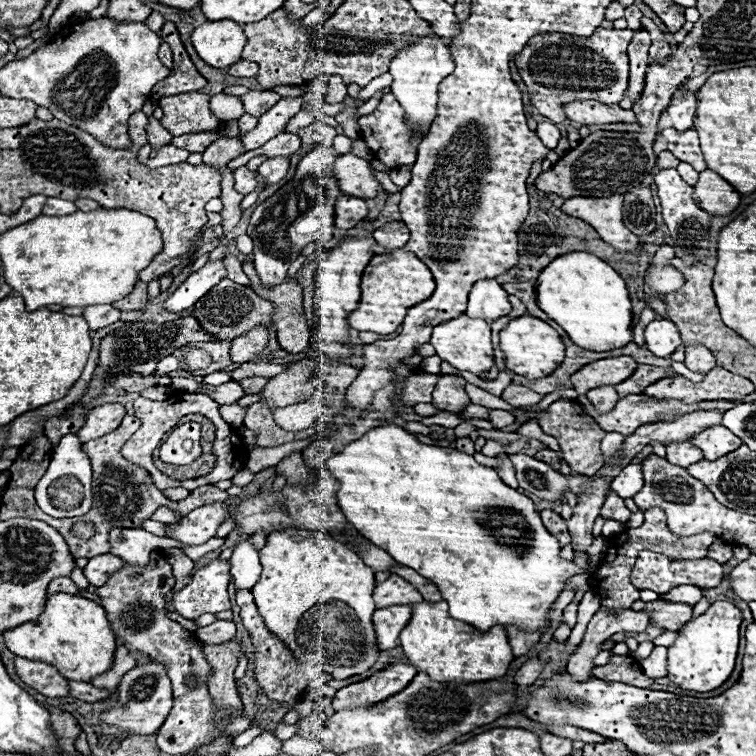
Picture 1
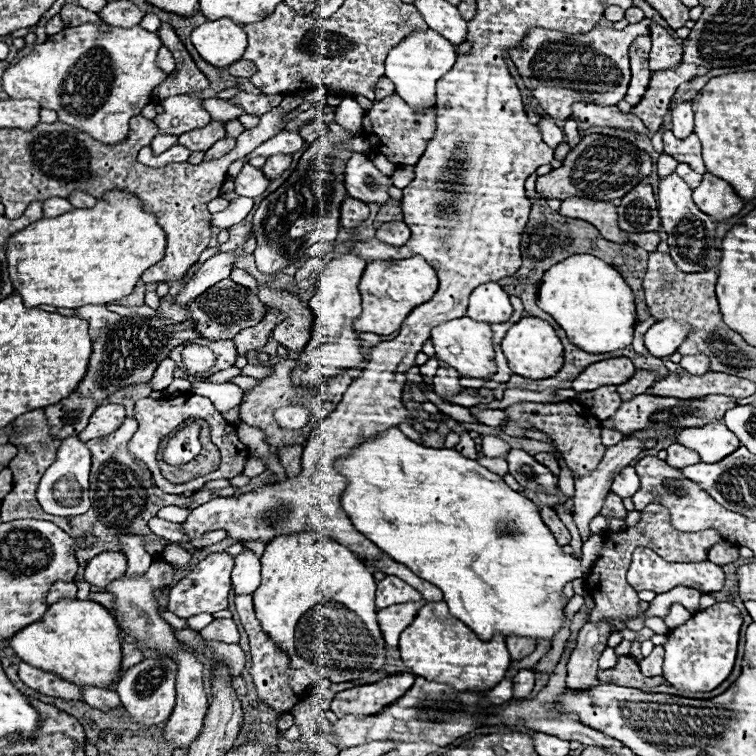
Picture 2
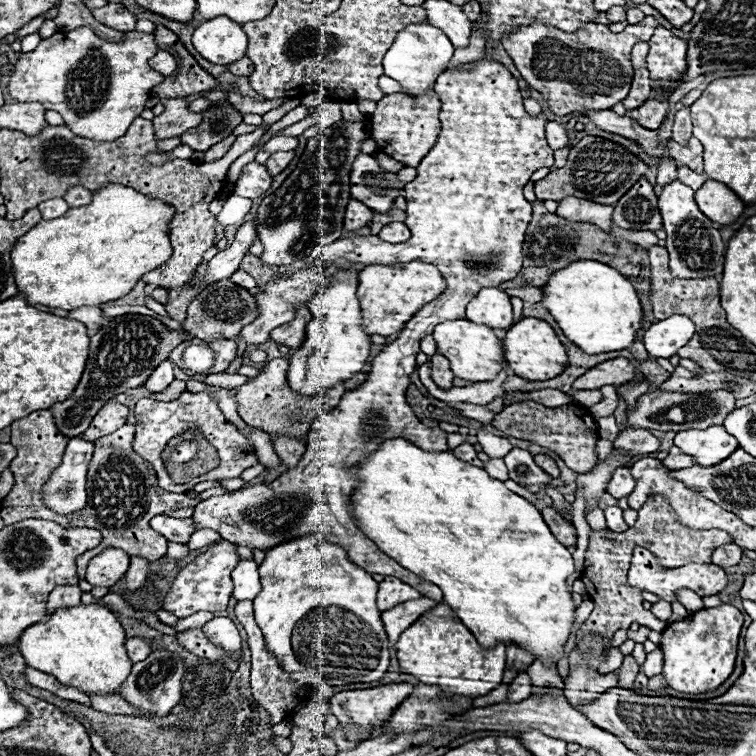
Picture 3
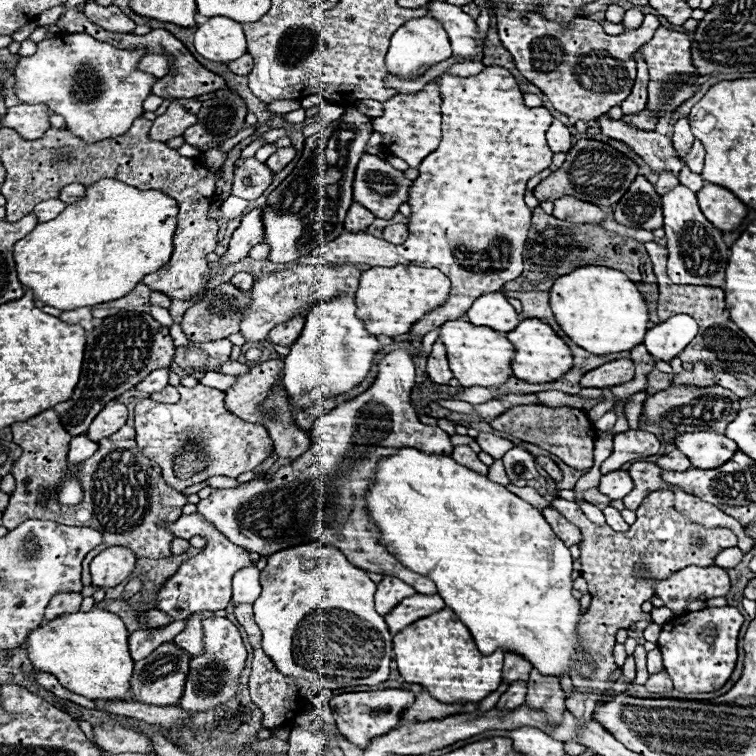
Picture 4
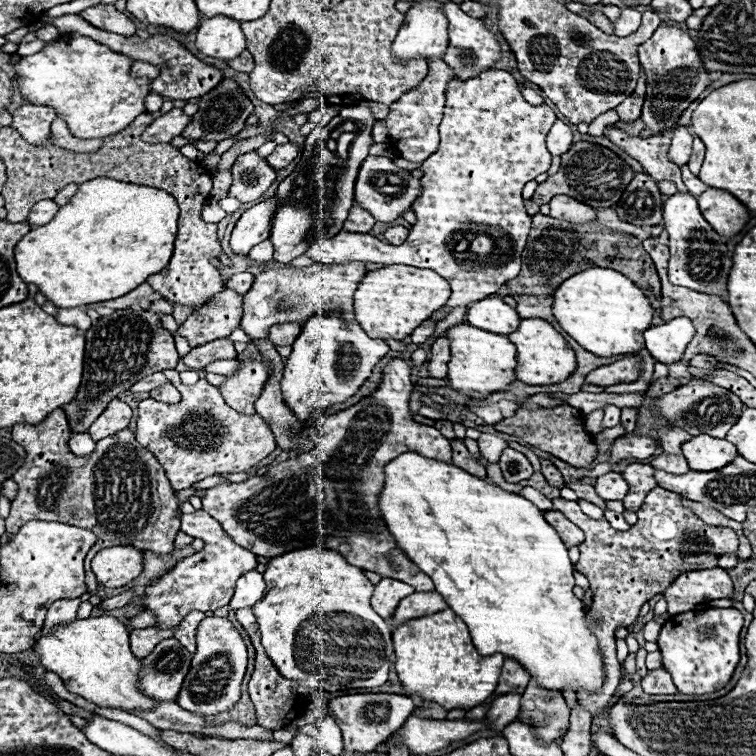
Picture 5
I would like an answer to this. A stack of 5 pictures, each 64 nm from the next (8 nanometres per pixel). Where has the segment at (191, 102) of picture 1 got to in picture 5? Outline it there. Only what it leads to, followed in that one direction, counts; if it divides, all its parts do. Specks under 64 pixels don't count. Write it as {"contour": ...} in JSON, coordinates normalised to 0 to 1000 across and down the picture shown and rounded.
{"contour":[[[228,143],[225,148],[206,156],[188,177],[193,190],[222,190],[228,183],[238,180],[241,172],[251,164],[251,153],[241,151],[238,143]]]}

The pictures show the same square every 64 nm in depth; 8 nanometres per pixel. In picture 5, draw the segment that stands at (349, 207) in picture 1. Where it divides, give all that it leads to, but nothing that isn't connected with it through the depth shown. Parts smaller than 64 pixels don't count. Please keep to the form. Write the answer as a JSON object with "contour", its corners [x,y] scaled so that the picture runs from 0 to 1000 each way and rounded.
{"contour":[[[468,270],[468,272],[463,275],[463,283],[460,283],[458,294],[455,294],[455,304],[484,310],[484,307],[492,304],[495,294],[497,294],[497,291],[489,286],[487,278],[481,278],[481,275],[476,275],[474,270]]]}

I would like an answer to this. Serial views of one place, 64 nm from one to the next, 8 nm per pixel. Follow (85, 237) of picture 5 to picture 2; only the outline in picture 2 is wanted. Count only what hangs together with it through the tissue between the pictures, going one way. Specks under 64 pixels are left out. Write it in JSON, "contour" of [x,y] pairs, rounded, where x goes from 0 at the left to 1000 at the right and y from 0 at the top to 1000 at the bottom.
{"contour":[[[143,254],[127,265],[124,275],[101,275],[77,288],[56,288],[37,302],[11,315],[11,360],[21,386],[29,392],[32,405],[74,405],[106,407],[114,402],[146,402],[169,392],[188,360],[201,354],[220,336],[220,307],[209,299],[209,288],[188,275],[188,267],[167,254]]]}

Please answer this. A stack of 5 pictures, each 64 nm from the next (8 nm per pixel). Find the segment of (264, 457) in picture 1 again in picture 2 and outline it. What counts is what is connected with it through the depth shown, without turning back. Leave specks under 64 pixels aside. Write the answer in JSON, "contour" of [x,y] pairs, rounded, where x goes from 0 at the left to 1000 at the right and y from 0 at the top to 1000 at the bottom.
{"contour":[[[331,606],[328,608],[328,614],[325,614],[325,630],[328,632],[336,632],[336,630],[341,630],[341,627],[347,627],[352,622],[352,616],[349,616],[349,611],[347,608],[341,608],[341,606]]]}

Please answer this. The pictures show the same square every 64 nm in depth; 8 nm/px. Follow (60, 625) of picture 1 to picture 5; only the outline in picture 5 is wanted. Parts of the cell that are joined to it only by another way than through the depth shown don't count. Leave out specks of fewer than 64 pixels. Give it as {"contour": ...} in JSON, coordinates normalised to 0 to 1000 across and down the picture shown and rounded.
{"contour":[[[119,815],[116,820],[98,820],[90,828],[77,828],[69,839],[52,840],[45,860],[56,881],[63,889],[74,889],[93,915],[106,918],[127,934],[196,942],[212,931],[183,913],[188,873],[172,860],[169,831],[148,815]]]}

